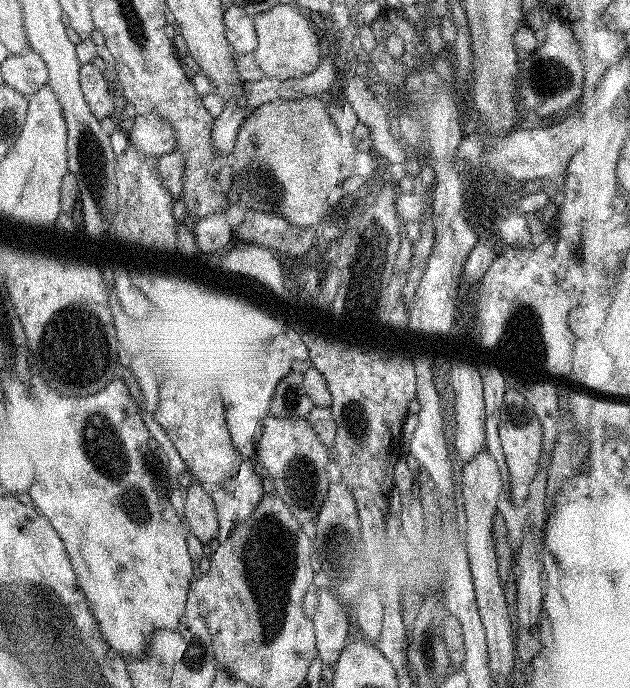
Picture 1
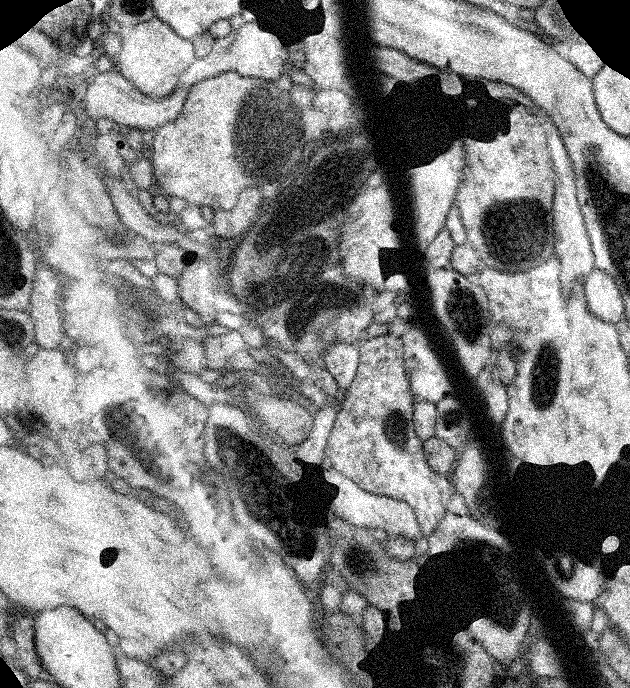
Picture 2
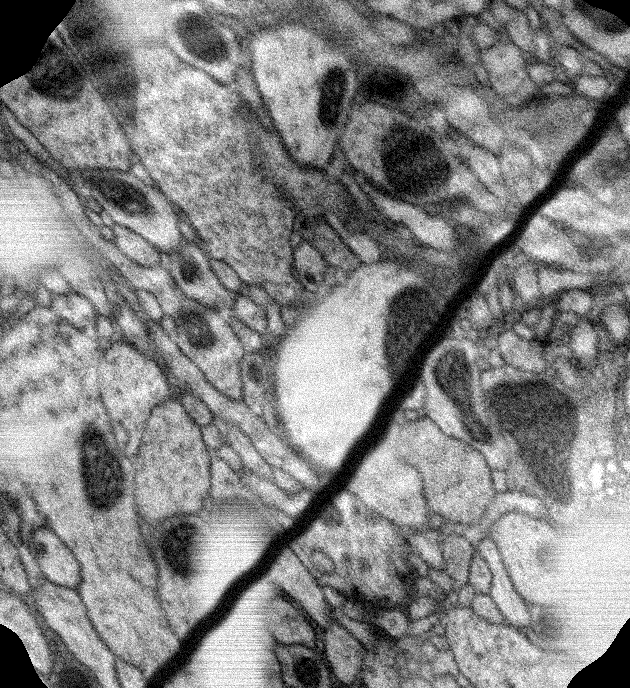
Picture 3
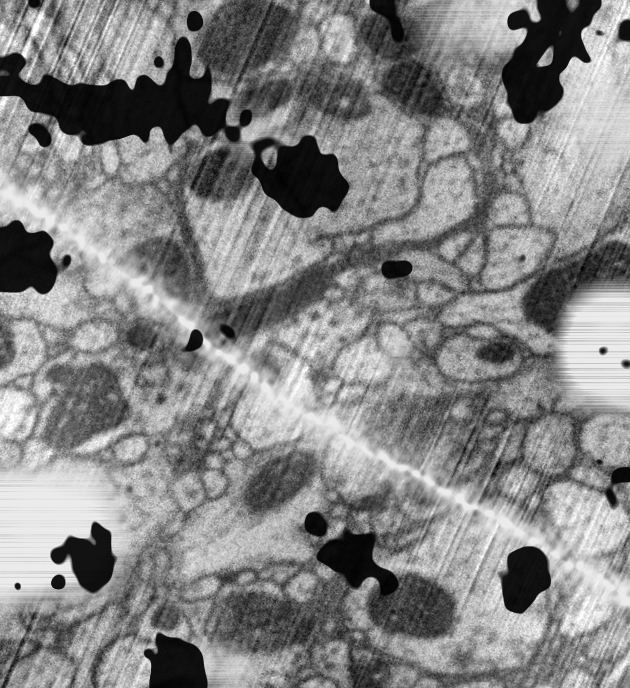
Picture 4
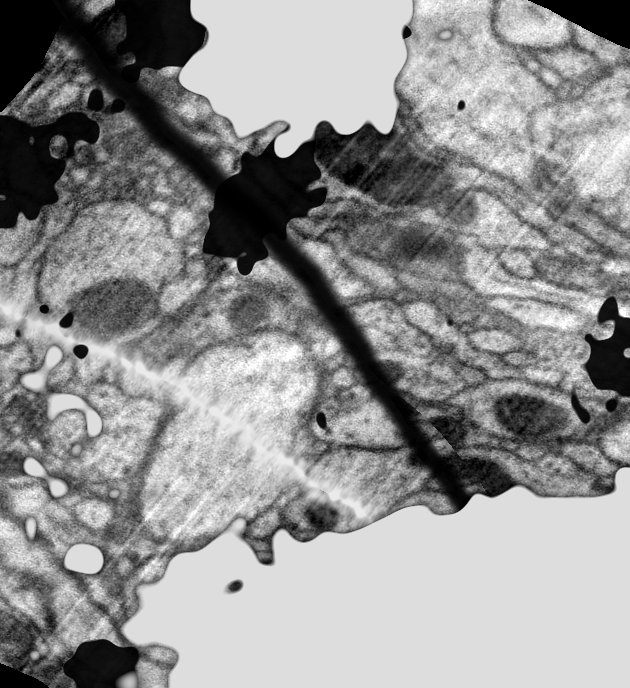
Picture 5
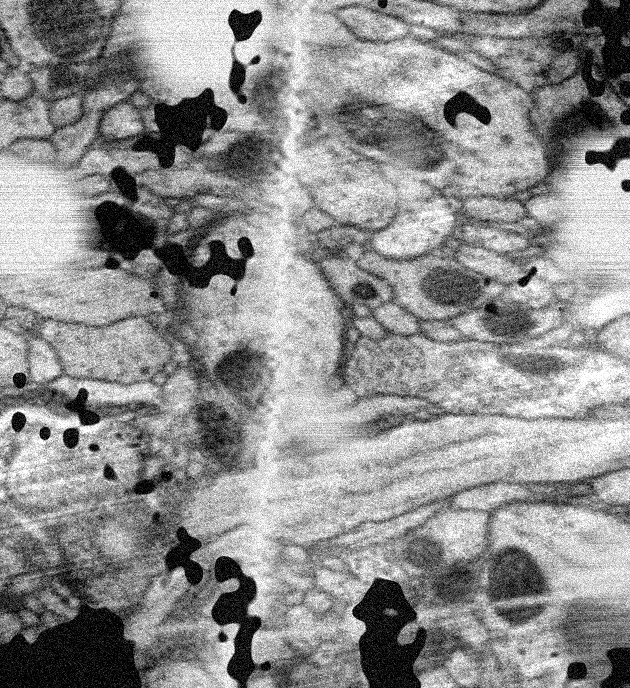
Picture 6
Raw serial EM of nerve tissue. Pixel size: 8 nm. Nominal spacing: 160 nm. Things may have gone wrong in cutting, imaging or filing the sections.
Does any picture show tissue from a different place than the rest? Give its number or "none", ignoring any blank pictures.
4

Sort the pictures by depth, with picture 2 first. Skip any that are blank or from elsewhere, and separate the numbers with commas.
2, 5, 1, 6, 3

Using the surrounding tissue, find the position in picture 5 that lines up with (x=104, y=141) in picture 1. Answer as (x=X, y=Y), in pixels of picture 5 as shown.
(x=41, y=443)

